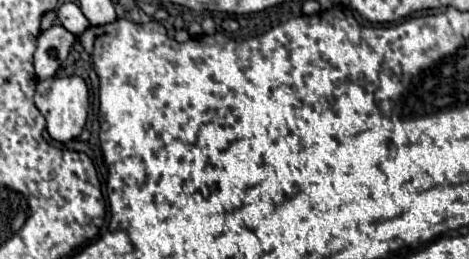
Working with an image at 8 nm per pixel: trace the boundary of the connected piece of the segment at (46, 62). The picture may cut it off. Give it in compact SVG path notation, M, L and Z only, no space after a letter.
M53 25L51 29L43 31L37 41L35 51L35 73L39 79L49 79L55 75L59 65L67 59L69 51L73 49L77 37L69 33L61 25Z

